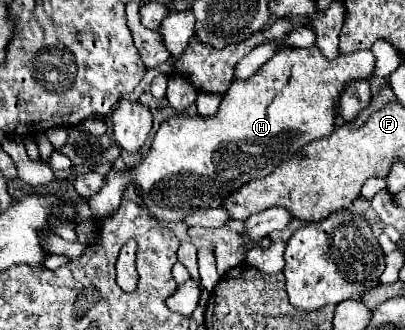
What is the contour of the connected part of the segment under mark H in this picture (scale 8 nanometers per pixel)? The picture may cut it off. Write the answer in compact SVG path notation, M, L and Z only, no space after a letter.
M315 46L277 52L251 78L235 80L213 116L171 116L161 124L153 138L151 150L141 158L137 166L125 170L109 170L99 194L87 198L93 220L103 222L105 218L109 218L119 208L127 186L141 188L141 206L147 208L149 214L153 214L157 220L177 222L191 214L191 210L207 210L221 206L225 196L233 194L239 186L255 178L265 178L273 172L273 168L295 156L303 146L331 134L335 128L333 106L337 104L343 86L349 80L371 78L373 66L375 56L369 50L339 54L339 58L335 60L323 58L323 54L315 50Z

